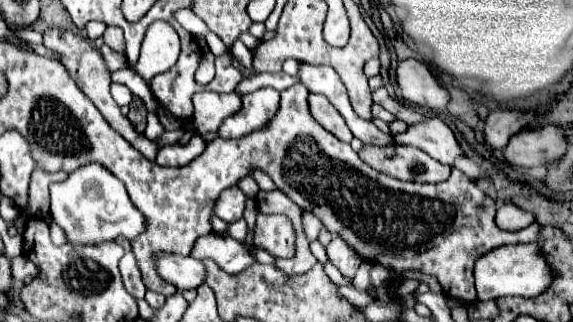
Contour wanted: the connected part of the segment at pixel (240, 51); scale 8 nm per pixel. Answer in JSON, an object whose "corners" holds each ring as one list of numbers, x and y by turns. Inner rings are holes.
{"corners":[[239,39,233,43,231,53,233,53,233,57,237,57,237,59,247,67,247,69,253,71,253,67,251,67,251,55,253,55,253,53,251,53,251,51,249,51,249,49,239,41]]}

